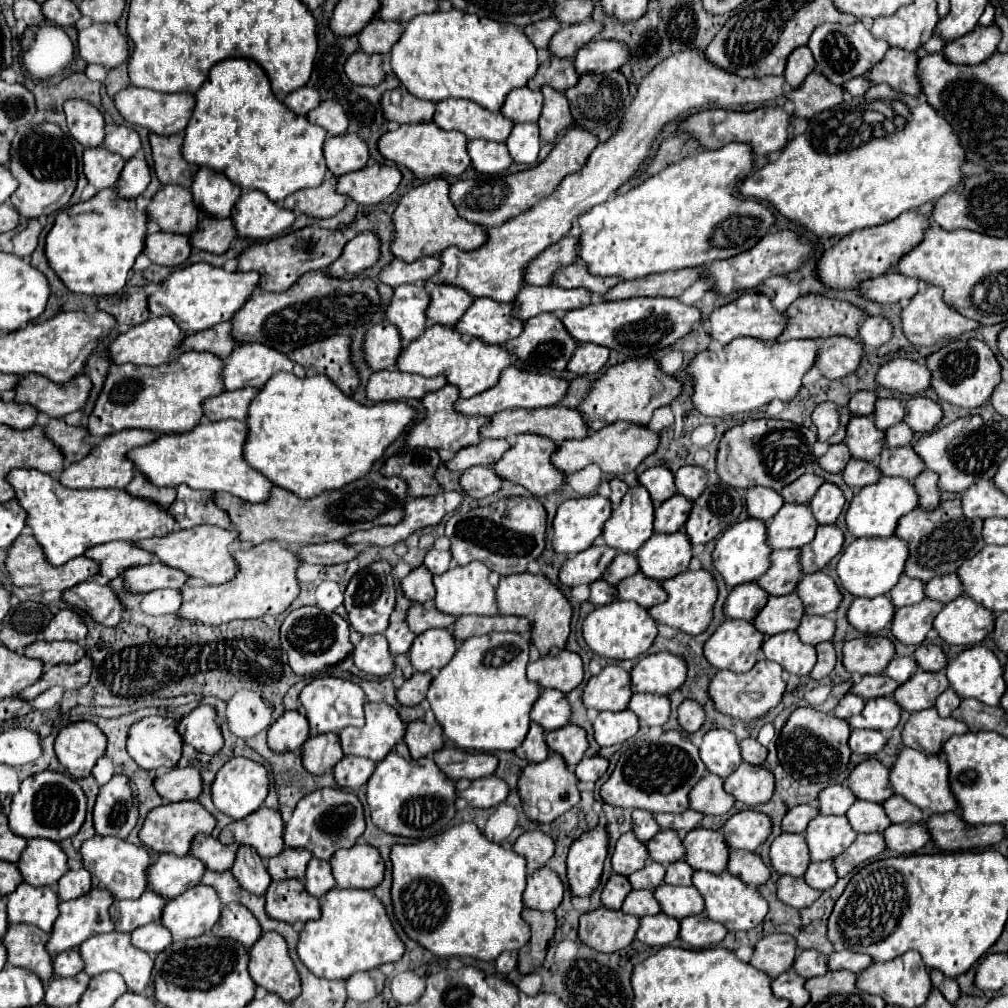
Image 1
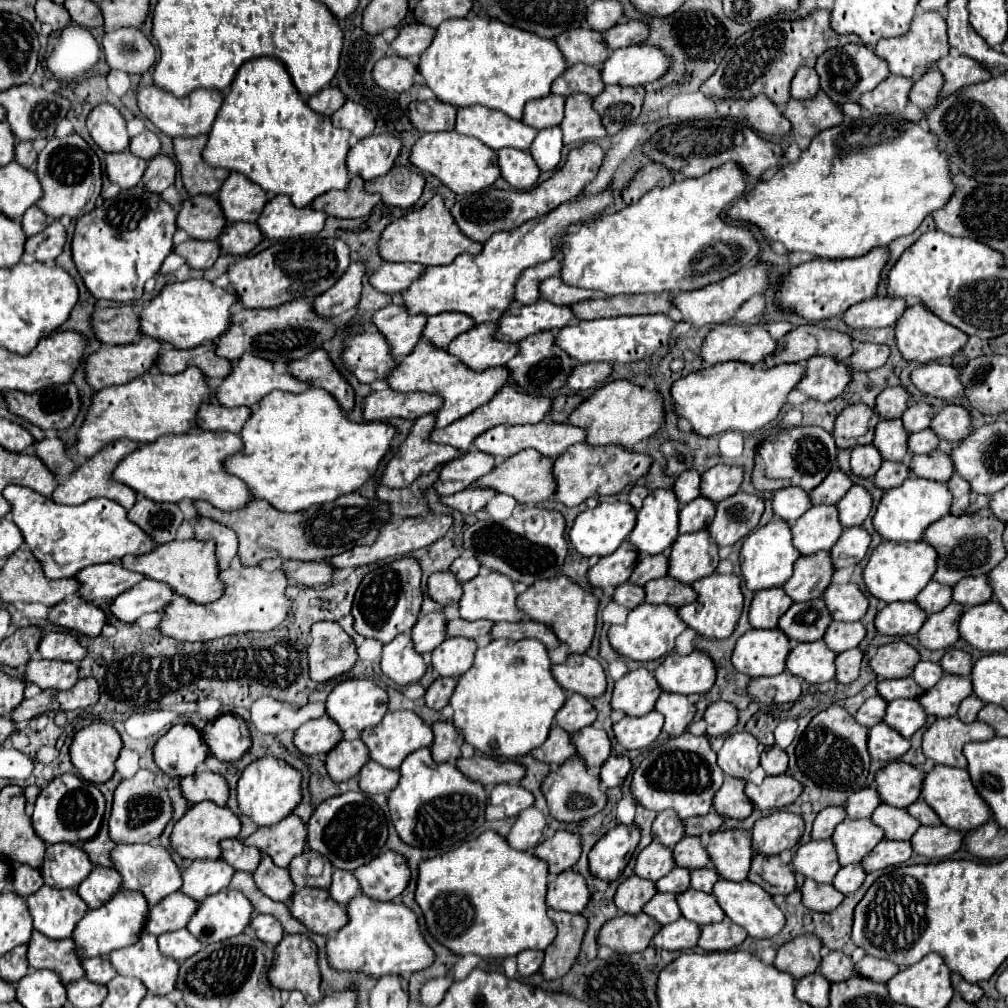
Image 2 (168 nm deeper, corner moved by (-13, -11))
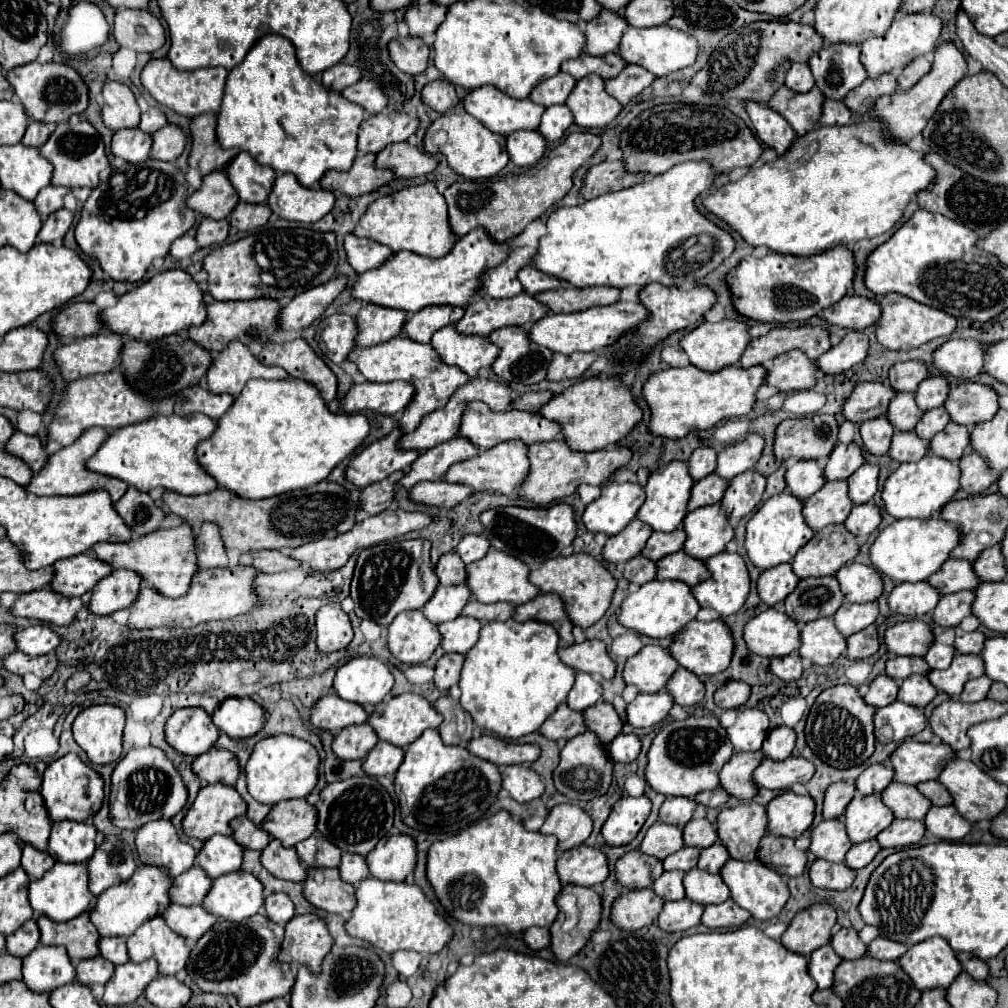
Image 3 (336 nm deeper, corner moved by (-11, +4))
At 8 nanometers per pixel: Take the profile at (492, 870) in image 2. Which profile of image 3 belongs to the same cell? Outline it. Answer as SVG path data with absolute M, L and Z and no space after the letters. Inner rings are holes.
M500 810L498 814L478 820L454 836L434 842L428 852L428 880L434 886L444 910L468 926L488 928L504 924L510 932L522 932L530 926L548 928L558 916L556 896L562 890L560 878L556 874L556 856L558 840L554 836L530 832L512 814Z

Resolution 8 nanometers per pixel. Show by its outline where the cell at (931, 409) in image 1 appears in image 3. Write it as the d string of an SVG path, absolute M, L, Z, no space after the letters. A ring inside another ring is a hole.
M960 382L950 390L944 408L950 412L952 422L974 426L992 420L1000 406L994 388L978 382Z

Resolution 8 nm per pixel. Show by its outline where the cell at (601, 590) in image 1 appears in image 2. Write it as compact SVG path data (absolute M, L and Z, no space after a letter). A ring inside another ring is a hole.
M622 583L620 587L616 587L612 601L624 605L626 609L634 609L636 605L640 605L644 601L644 589L636 587L632 583Z

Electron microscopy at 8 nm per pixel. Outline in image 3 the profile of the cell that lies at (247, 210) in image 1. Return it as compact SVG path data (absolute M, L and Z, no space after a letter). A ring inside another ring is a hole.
M280 174L268 196L268 206L274 214L294 222L318 222L324 218L336 202L332 190L304 188L294 174Z

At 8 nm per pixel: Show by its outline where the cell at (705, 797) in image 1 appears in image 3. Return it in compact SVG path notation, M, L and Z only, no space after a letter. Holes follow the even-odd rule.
M762 750L758 752L736 752L726 766L720 772L720 784L736 798L740 800L750 800L756 792L758 786L752 778L752 772L758 768L762 762L764 754Z

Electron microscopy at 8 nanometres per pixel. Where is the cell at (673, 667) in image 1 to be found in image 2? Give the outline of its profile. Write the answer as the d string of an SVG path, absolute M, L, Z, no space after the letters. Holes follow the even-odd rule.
M702 651L690 655L666 655L656 669L656 681L666 693L704 695L716 679L714 663Z

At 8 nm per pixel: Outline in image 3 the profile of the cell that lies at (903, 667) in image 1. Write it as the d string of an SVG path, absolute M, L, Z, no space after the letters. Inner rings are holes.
M934 642L926 654L926 662L930 664L930 668L948 668L952 658L956 654L956 648L954 646L946 646L946 644L940 644L940 642Z

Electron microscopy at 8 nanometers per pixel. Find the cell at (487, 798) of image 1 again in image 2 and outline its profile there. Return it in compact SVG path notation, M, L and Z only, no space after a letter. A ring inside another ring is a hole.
M496 785L488 799L492 805L502 805L506 809L506 817L516 817L522 809L534 803L532 793L522 789L520 785Z

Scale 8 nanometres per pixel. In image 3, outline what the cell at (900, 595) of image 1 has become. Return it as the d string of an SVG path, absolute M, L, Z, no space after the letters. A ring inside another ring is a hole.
M950 558L934 576L930 576L930 584L938 588L942 594L952 594L960 590L974 590L980 584L980 578L974 576L974 568L970 560L956 560Z

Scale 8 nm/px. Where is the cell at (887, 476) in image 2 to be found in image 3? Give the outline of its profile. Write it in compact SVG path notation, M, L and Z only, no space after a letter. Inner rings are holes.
M896 430L890 446L890 456L898 462L916 462L928 454L928 448L930 448L930 442L918 438L916 432Z

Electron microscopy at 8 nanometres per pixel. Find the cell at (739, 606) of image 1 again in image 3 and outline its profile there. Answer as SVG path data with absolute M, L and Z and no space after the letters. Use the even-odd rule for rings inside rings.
M778 564L768 568L758 578L758 594L768 604L774 606L782 602L798 584L798 576L792 572L790 564Z

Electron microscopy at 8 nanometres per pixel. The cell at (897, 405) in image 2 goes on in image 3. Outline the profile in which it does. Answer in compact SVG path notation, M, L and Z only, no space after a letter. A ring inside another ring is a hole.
M908 360L892 366L888 382L896 392L916 392L924 378L928 378L928 366L922 360Z

